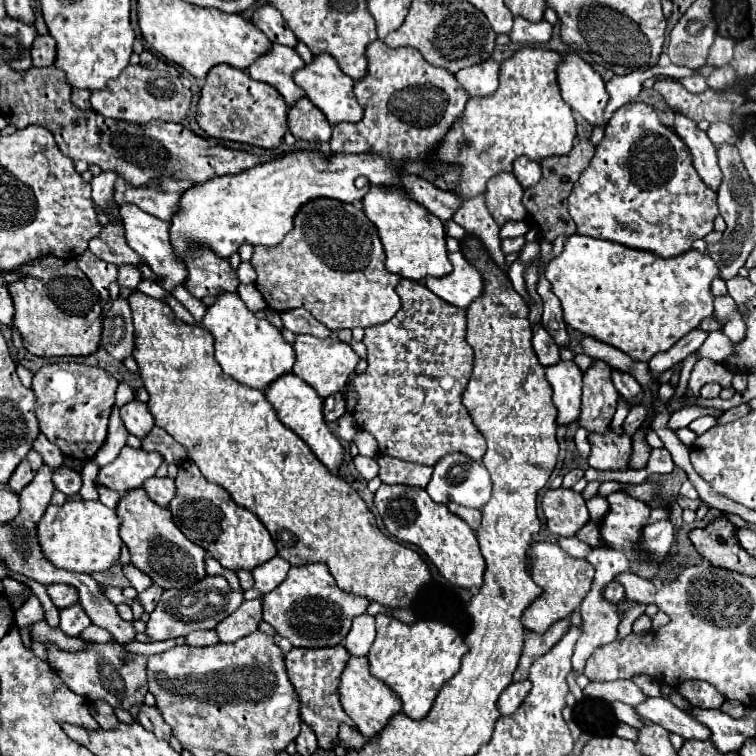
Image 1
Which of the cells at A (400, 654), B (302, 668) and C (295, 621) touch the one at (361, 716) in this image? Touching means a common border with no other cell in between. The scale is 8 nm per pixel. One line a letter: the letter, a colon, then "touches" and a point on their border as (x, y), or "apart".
A: touches (384, 683)
B: touches (339, 695)
C: apart

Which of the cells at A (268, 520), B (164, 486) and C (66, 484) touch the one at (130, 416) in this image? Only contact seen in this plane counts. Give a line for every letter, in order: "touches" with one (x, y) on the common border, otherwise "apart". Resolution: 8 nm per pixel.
A: touches (151, 413)
B: apart
C: apart

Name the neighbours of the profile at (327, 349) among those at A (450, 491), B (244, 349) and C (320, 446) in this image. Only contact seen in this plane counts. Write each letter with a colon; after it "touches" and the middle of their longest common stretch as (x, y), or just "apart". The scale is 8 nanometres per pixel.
A: apart
B: touches (295, 357)
C: touches (308, 384)

